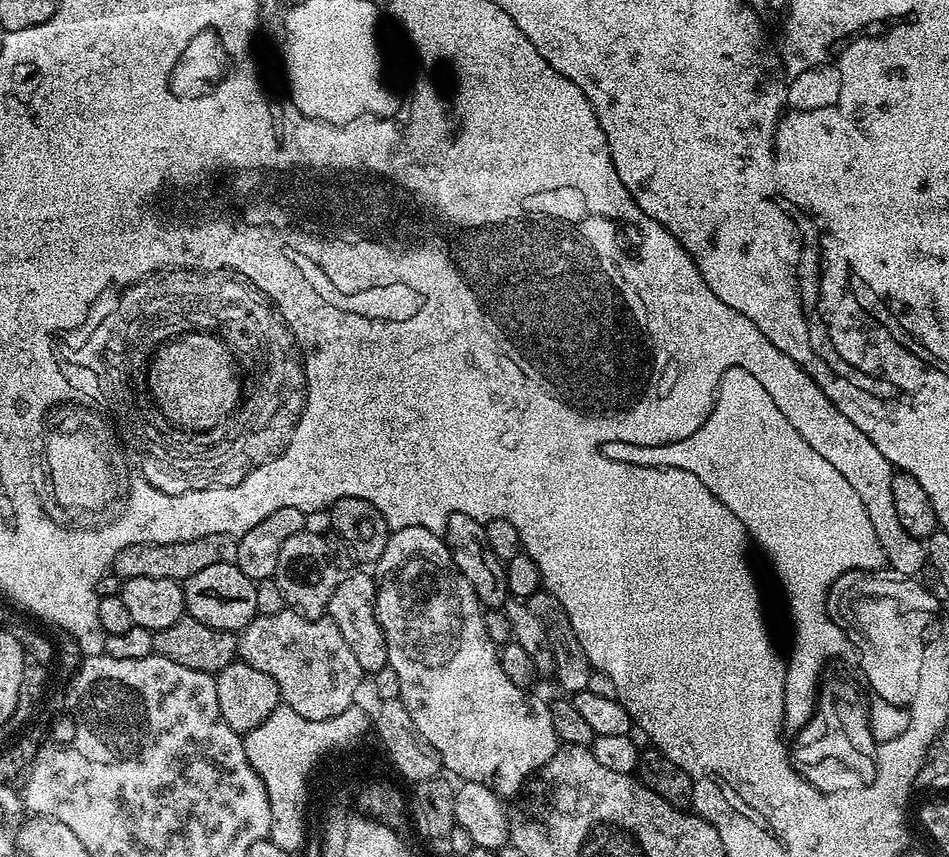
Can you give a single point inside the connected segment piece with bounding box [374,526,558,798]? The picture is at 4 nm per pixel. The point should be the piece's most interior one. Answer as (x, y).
(484, 729)

